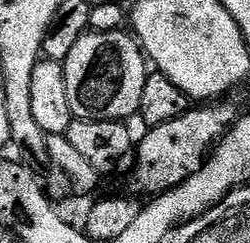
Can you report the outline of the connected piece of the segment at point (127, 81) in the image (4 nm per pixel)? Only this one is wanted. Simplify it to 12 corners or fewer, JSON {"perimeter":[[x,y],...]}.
{"perimeter":[[128,32],[84,33],[63,62],[78,121],[141,111],[147,58]]}

